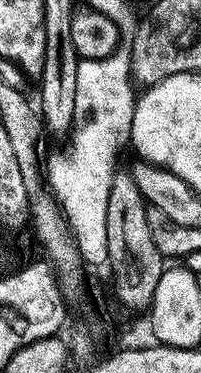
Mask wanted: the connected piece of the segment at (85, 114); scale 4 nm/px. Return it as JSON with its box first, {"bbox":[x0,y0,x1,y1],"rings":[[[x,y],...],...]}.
{"bbox":[45,50,136,267],"rings":[[[113,50],[103,58],[81,59],[76,68],[76,116],[74,117],[74,129],[68,138],[70,147],[67,148],[66,154],[54,154],[51,158],[49,155],[48,161],[45,163],[45,172],[48,175],[50,188],[54,191],[55,196],[57,196],[60,205],[62,205],[62,212],[66,216],[66,222],[70,225],[70,230],[74,233],[74,238],[78,242],[78,251],[82,253],[83,263],[87,267],[105,267],[110,261],[110,257],[108,256],[108,192],[112,188],[112,180],[116,173],[116,170],[110,166],[110,142],[114,142],[114,134],[118,134],[118,130],[126,130],[126,122],[132,122],[136,101],[136,93],[134,94],[133,89],[135,90],[130,76],[130,55],[127,54],[126,50]]]}

